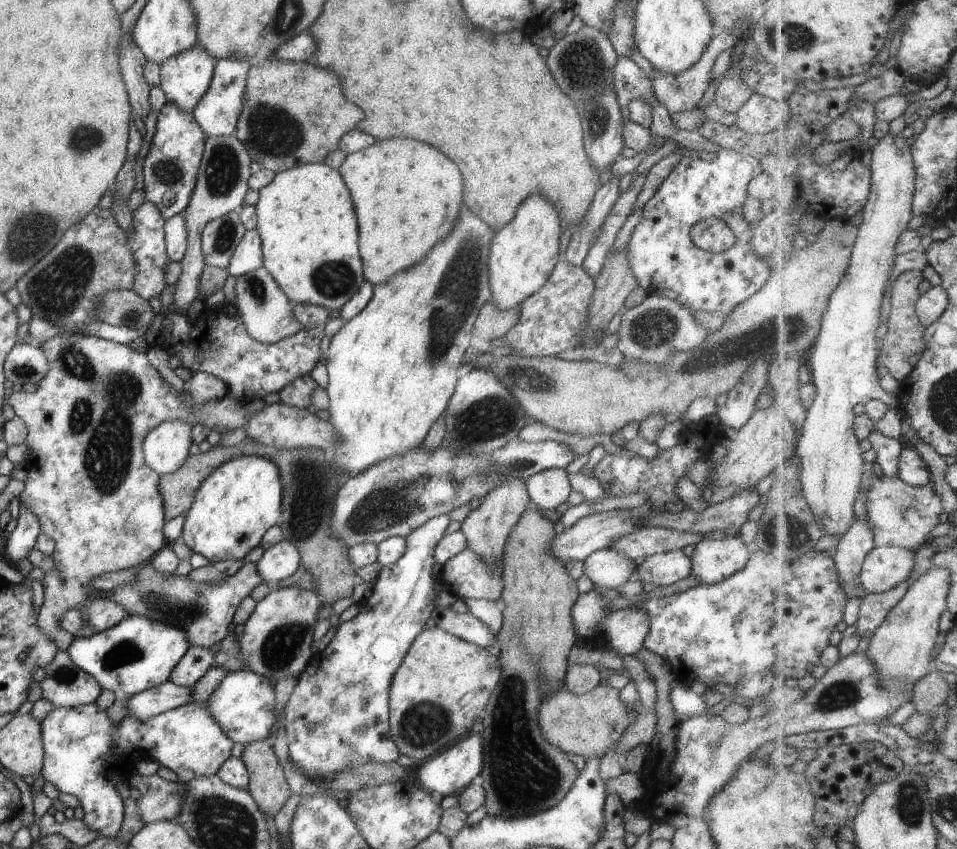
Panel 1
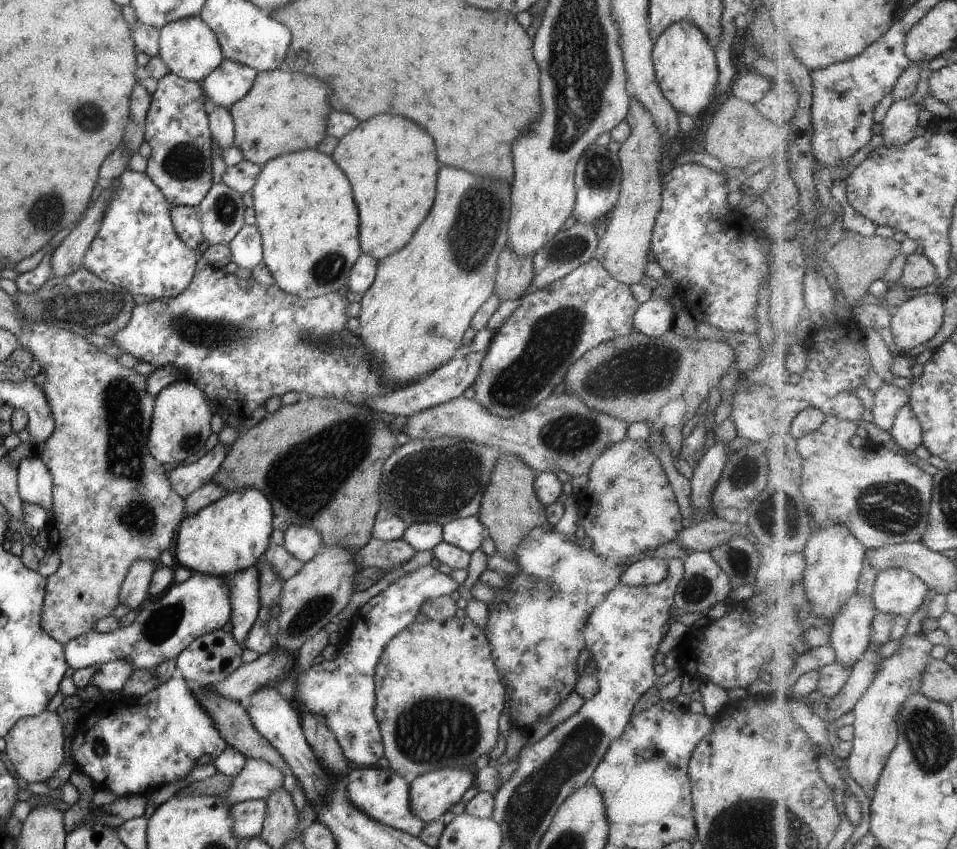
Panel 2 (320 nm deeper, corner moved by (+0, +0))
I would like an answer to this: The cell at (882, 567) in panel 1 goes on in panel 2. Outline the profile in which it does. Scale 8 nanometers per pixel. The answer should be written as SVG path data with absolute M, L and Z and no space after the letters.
M889 569L878 575L874 604L881 613L911 618L929 596L928 584L905 569Z

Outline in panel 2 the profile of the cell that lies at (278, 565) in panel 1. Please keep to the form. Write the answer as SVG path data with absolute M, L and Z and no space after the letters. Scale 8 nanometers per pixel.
M289 525L284 530L284 541L281 545L286 548L297 560L306 563L314 554L317 554L323 544L315 527Z

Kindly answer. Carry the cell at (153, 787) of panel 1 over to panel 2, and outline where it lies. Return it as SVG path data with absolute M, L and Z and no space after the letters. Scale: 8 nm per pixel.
M247 757L241 772L232 778L227 794L221 798L231 805L247 799L265 799L283 786L284 776L270 762Z

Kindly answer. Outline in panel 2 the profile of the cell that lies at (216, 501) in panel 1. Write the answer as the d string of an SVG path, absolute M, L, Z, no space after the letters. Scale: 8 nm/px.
M235 489L219 500L200 508L197 512L185 515L178 524L175 536L175 564L188 568L194 573L203 573L212 577L223 577L242 571L255 565L255 561L269 547L272 508L267 498L257 489Z

